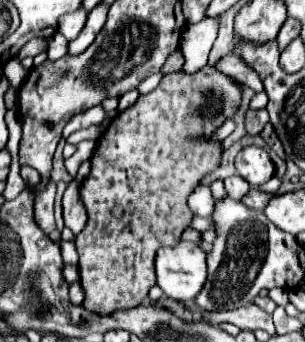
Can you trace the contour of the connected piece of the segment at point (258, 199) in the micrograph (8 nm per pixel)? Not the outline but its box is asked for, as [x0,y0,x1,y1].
[242,188,274,210]

